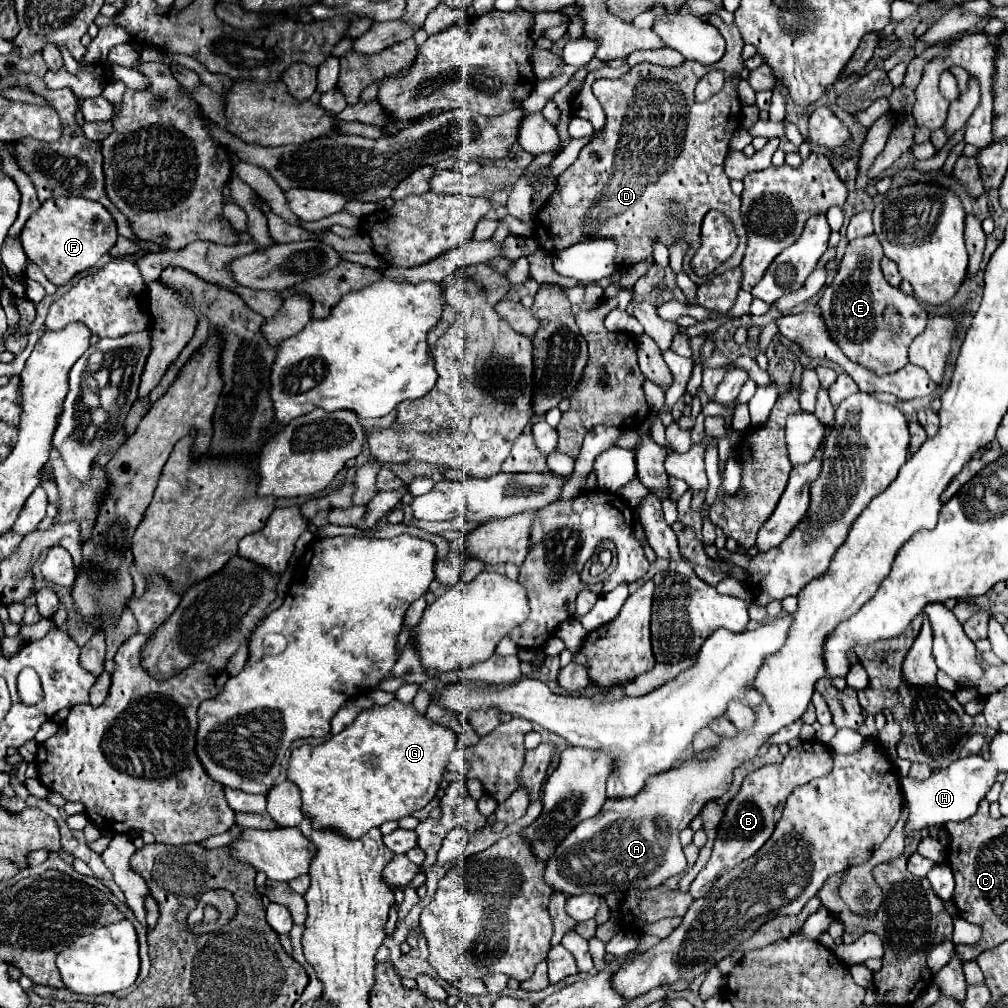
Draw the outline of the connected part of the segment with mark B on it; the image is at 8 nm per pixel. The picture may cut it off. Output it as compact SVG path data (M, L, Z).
M805 742L799 748L791 748L791 752L785 756L781 764L767 764L755 772L751 772L739 790L739 794L729 802L725 818L719 826L717 840L713 846L713 854L705 870L699 872L699 876L693 880L689 894L693 898L701 898L711 890L711 882L715 882L721 874L735 868L739 862L753 856L773 834L775 824L781 818L781 810L785 806L785 800L793 792L793 788L807 784L809 780L827 776L833 768L833 756L829 748L825 748L821 742Z

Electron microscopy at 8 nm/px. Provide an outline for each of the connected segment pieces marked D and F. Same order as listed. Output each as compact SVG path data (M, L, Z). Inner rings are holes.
M713 14L701 18L713 22L727 40L727 52L719 64L705 66L687 60L673 70L655 64L637 64L623 78L601 78L593 82L593 94L607 114L607 124L603 134L587 144L579 152L579 158L557 178L557 196L537 212L535 236L545 252L553 254L581 240L611 238L617 240L617 266L633 266L653 252L655 208L663 208L667 202L679 202L687 218L683 238L691 242L683 259L683 270L689 278L699 286L722 274L727 266L741 264L747 248L747 228L739 212L741 198L733 194L723 162L729 152L729 140L741 120L741 102L733 88L735 80L731 74L741 72L743 40L735 24L729 26ZM711 70L721 70L725 74L729 98L697 102L693 94L695 86ZM709 210L719 210L731 218L739 234L739 246L712 274L698 277L691 268L691 259L700 246L701 220Z
M69 196L43 202L41 208L25 222L19 240L27 260L35 262L49 282L63 286L75 274L95 266L101 256L115 246L117 236L115 220L103 204L79 196Z

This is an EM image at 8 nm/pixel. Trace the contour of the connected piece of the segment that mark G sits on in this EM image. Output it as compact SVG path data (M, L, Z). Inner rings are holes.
M393 700L387 706L373 706L371 710L361 712L351 726L347 726L339 734L331 736L327 742L323 742L319 746L301 746L301 748L293 750L293 754L289 758L289 768L287 768L287 780L293 782L301 790L301 802L303 802L301 804L301 812L311 820L311 828L315 828L315 830L333 830L333 832L337 832L337 834L341 834L345 838L357 840L363 834L367 834L371 828L379 828L383 822L399 820L403 816L411 816L415 810L421 810L423 806L427 806L435 798L435 792L437 792L439 782L441 782L441 776L443 776L443 772L445 772L445 768L449 764L449 756L453 754L455 748L457 748L457 736L449 728L443 728L439 724L429 722L425 716L415 712L413 704L403 704L399 700Z

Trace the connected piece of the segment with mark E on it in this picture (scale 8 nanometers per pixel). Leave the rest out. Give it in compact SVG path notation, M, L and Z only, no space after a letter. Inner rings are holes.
M875 234L851 240L839 264L839 272L835 274L833 282L825 288L819 300L819 308L823 312L829 334L841 346L845 356L873 370L879 376L897 372L909 362L907 348L913 336L919 336L927 324L927 312L921 306L921 302L915 300L913 296L903 294L899 288L891 286L883 278L879 266L881 258L883 258L883 250ZM887 308L895 308L903 318L903 326L899 334L893 332L889 324L885 324L883 312Z

